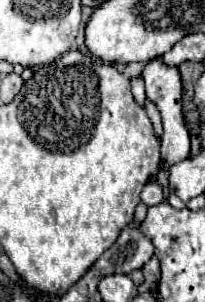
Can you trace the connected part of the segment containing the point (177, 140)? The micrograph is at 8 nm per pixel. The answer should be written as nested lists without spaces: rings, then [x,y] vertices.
[[[153,59],[147,63],[143,69],[143,79],[145,79],[145,91],[147,97],[157,105],[163,117],[163,137],[161,137],[161,167],[167,169],[183,159],[189,157],[189,131],[185,127],[183,119],[183,101],[181,101],[181,77],[177,67],[165,67],[161,59]]]

